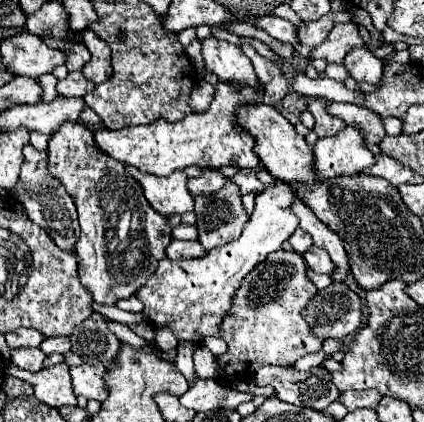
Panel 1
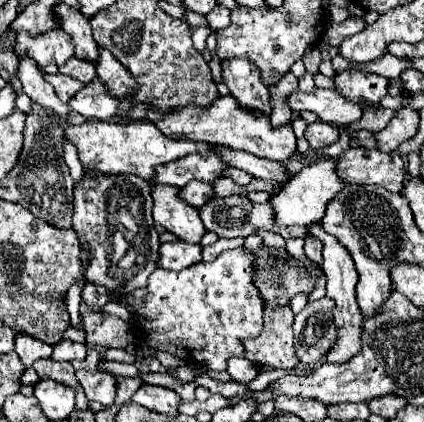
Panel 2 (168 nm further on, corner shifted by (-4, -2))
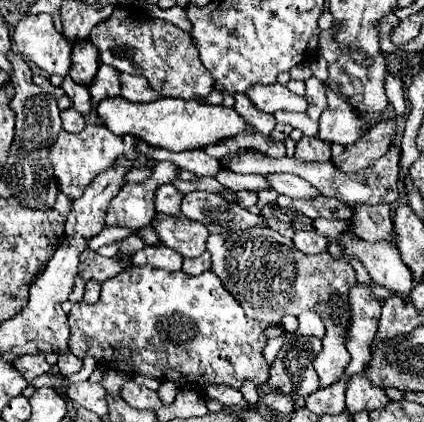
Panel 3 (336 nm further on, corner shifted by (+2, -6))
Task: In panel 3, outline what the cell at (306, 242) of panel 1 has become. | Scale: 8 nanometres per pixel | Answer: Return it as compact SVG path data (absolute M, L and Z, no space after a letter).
M192 191L184 195L182 215L192 221L200 221L208 227L210 233L230 233L234 229L250 229L250 227L268 227L268 223L240 205L228 203L220 193L210 191Z

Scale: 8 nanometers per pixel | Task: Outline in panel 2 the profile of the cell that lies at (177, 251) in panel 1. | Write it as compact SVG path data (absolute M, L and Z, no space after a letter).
M174 241L174 243L162 243L160 245L160 257L158 257L158 267L162 269L186 269L194 263L198 263L202 247L200 245L192 245L186 241Z

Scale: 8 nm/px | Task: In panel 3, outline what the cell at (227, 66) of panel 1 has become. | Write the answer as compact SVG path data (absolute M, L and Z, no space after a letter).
M234 93L234 109L236 113L248 123L252 125L254 133L262 133L262 135L270 135L274 125L276 125L276 119L274 115L268 115L264 111L260 111L258 107L252 105L252 101L248 101L248 95L246 93Z

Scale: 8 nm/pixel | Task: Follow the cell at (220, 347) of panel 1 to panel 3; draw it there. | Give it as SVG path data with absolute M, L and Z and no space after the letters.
M246 379L244 383L242 383L242 395L244 395L244 401L248 401L248 403L256 403L256 399L258 399L258 389L256 389L256 385L250 381L250 379Z

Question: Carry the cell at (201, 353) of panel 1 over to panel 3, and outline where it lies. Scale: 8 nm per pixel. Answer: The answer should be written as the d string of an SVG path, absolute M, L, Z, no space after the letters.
M162 381L162 383L160 383L158 395L160 395L160 399L162 399L162 403L164 403L164 405L172 403L172 399L174 399L174 395L176 395L176 393L178 393L178 387L174 385L174 381Z

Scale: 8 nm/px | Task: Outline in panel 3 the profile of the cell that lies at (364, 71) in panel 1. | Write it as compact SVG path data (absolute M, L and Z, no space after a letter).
M326 85L328 107L320 117L318 137L328 143L350 145L360 139L364 131L368 131L368 125L364 123L364 119L360 119L358 109L338 93L340 91L334 91Z

